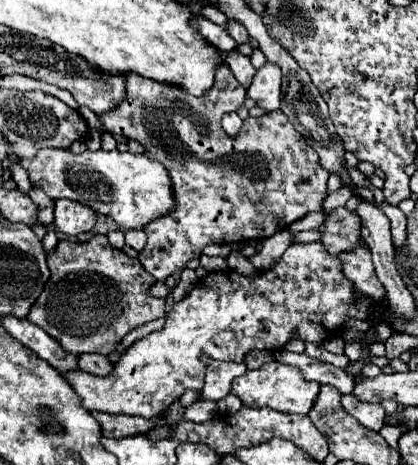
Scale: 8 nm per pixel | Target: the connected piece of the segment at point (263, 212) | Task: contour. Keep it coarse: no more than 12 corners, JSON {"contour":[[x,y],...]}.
{"contour":[[131,71],[99,115],[171,177],[143,227],[157,281],[211,243],[267,239],[321,211],[329,173],[283,111],[221,117],[201,97]]}

